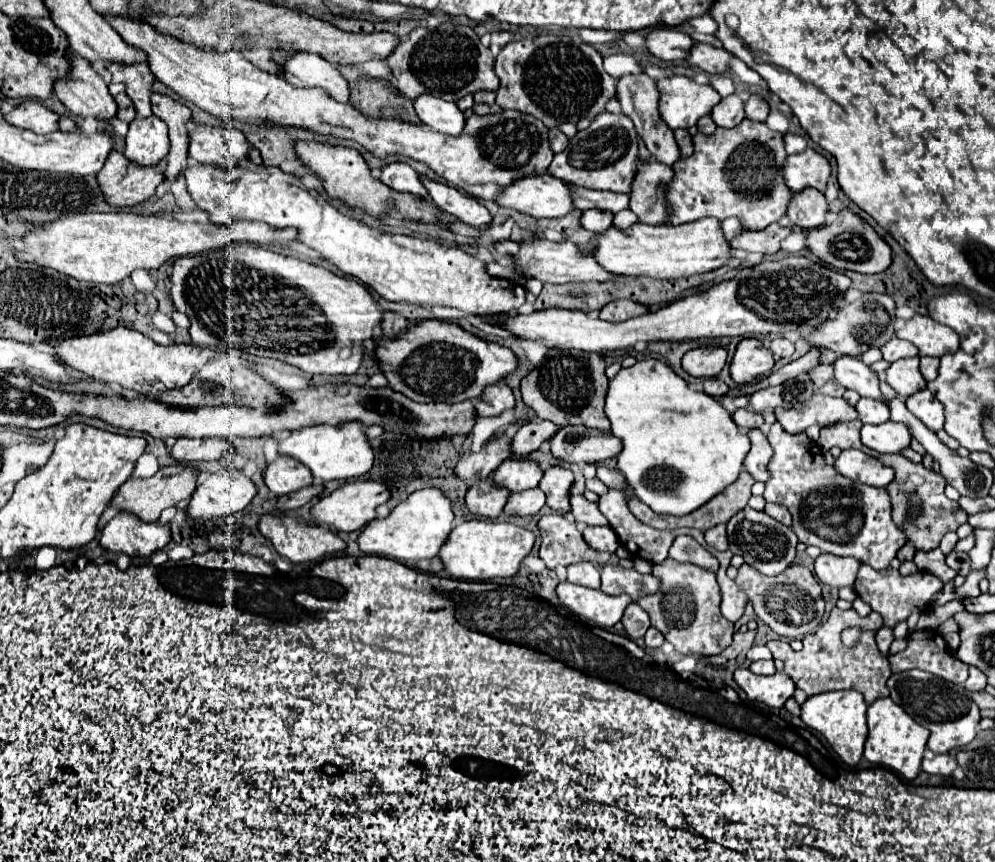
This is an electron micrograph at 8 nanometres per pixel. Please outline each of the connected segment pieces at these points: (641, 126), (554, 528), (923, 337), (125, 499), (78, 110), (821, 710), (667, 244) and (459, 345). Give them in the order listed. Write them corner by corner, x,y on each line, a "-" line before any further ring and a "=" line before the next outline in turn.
640,72
640,74
624,74
620,76
618,80
618,94
616,94
620,106
622,106
622,114
630,116
636,130
638,130
638,136
644,138
644,144
646,148
650,150
652,154
652,144
654,144
654,160
666,164
666,166
672,166
674,162
680,160
680,148
672,136
672,130
666,128
666,122
662,120
660,112
658,112
658,104
660,104
660,92
658,92
658,86
656,86
656,80
650,78
646,72
=
568,514
542,516
538,520
538,530
542,538
538,556
548,568
570,566
578,562
598,562
604,566
610,560
608,552
596,552
584,542
582,532
578,532
574,518
=
916,314
912,320
908,320
906,326
896,332
896,336
912,342
920,350
920,356
940,358
944,354
954,354
960,346
960,340
952,328
942,326
930,316
922,314
=
166,466
160,468
154,476
150,478
142,478
142,480
126,480
120,490
116,492
114,500
110,506
116,506
122,512
130,512
138,518
142,518
144,522
156,522
160,512
176,506
180,500
188,500
190,494
196,488
196,470
190,466
=
80,56
72,58
70,76
54,84
54,94
74,116
92,116
102,122
116,118
118,106
110,96
106,82
=
836,690
836,692
824,692
824,694
816,694
816,696
808,698
802,704
800,718
804,720
806,726
814,728
816,732
820,732
828,740
828,744
842,758
844,764
856,766
858,760
862,758
862,750
864,750
864,742
866,742
866,734
868,734
868,730
866,730
866,708
868,706
858,692
=
702,218
682,226
650,226
636,222
626,230
610,228
598,234
596,260
612,274
626,276
652,276
652,278
682,278
708,270
716,270
732,260
732,246
722,236
722,224
714,218
=
424,320
414,330
404,332
398,338
378,342
376,360
386,374
390,388
402,392
414,402
464,402
480,400
482,392
490,384
498,384
518,368
518,358
512,350
488,344
456,324
440,320

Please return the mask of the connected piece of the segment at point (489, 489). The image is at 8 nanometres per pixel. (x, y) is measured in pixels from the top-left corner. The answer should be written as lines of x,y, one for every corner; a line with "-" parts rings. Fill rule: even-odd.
480,480
476,484
472,484
466,492
466,506
472,514
476,514
478,518
488,518
494,520
500,516
506,500
508,500
508,490
494,486
488,480

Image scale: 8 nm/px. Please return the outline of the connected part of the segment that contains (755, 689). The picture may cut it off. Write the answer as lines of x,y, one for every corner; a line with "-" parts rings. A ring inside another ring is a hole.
740,666
734,672
734,682
746,692
748,700
756,700
772,708
782,708
784,702
794,694
794,682
784,672
758,676

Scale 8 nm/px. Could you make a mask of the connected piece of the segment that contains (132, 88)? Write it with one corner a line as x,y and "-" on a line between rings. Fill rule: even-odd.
104,62
105,68
112,72
114,82
122,82
126,86
126,94
132,98
138,116
151,116
152,109
150,98
152,84
155,80
150,72
148,64
134,64
134,66
122,66
122,64
110,64

